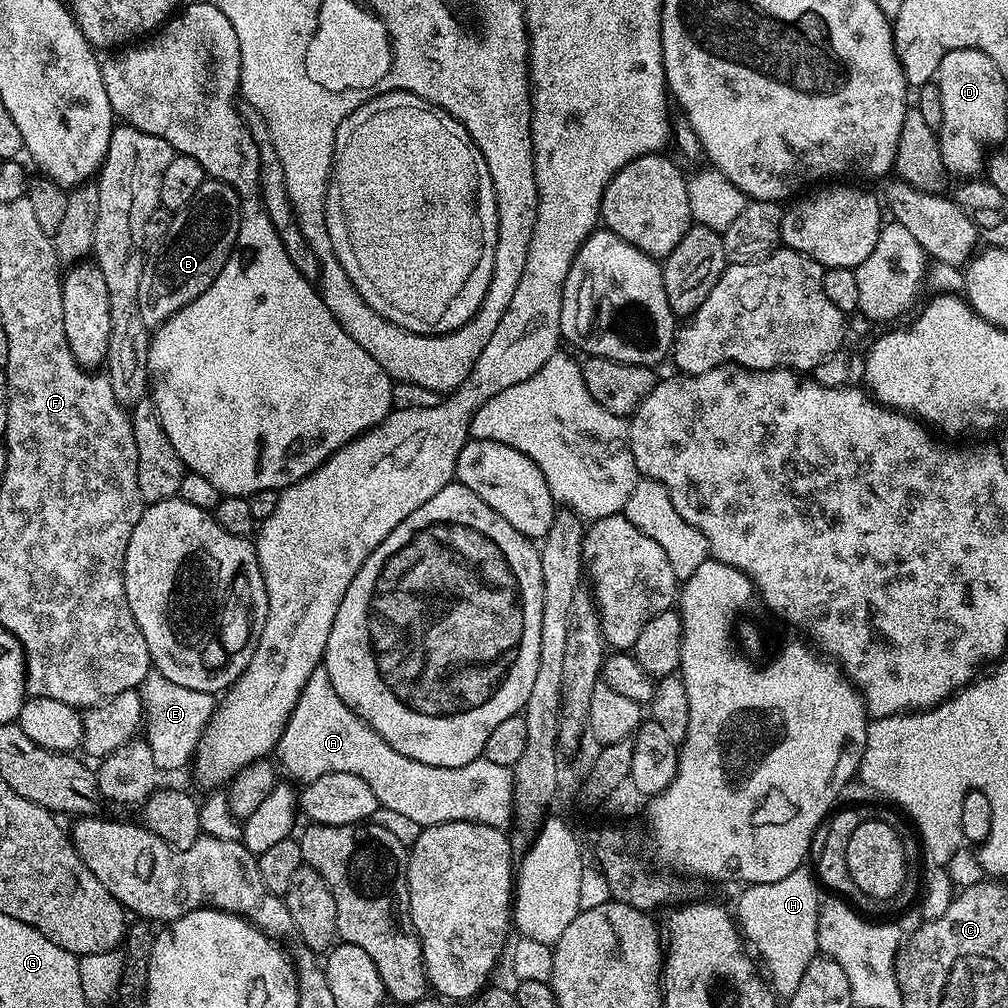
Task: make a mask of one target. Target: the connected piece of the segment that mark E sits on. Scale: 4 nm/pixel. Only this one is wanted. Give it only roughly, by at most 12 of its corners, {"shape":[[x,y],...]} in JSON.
{"shape":[[155,670],[138,691],[154,766],[189,765],[215,695]]}

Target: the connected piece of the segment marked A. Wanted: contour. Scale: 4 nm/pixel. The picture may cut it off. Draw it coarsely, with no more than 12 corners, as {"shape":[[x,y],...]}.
{"shape":[[310,674],[276,743],[307,782],[358,774],[429,828],[514,820],[512,768],[426,766]]}

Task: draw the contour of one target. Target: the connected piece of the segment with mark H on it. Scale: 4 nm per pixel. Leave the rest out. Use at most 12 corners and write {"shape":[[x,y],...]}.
{"shape":[[813,869],[750,884],[734,919],[772,991],[790,998],[818,954]]}

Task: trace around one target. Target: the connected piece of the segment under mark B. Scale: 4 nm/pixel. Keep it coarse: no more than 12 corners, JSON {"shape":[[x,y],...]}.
{"shape":[[206,178],[172,213],[138,282],[145,329],[218,278],[241,193]]}

